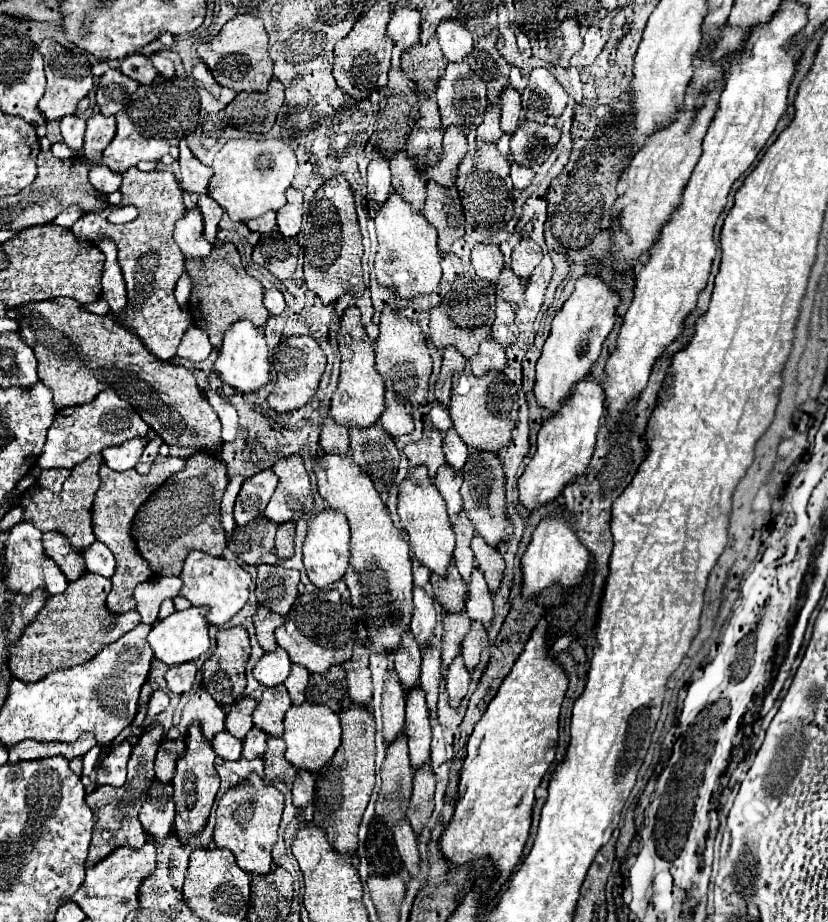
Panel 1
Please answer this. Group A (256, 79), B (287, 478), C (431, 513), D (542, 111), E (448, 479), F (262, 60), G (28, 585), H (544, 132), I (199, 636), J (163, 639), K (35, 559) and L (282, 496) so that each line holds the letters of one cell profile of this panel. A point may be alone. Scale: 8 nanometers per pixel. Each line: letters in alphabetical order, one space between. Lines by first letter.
A F
B L
C
D
E
G K
H
I J

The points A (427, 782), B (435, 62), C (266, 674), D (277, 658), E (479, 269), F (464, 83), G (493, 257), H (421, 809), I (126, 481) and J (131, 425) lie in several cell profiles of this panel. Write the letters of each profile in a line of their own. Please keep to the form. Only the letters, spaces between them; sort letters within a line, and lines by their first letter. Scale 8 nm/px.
A H
B
C D
E G
F
I
J

